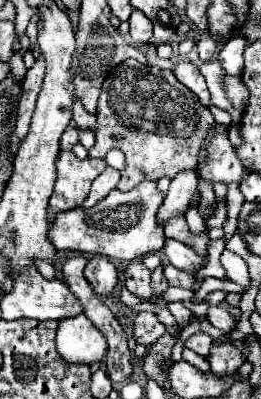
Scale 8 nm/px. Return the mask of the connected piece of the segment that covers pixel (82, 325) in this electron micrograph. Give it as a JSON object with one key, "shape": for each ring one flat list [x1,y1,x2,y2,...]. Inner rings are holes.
{"shape":[[83,313,59,321,55,343,67,363,101,363,107,353,107,339]]}

